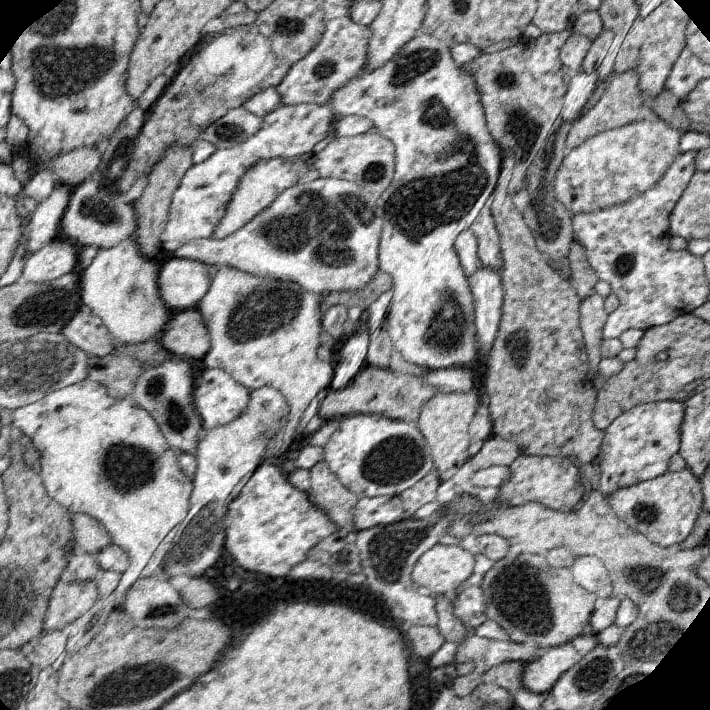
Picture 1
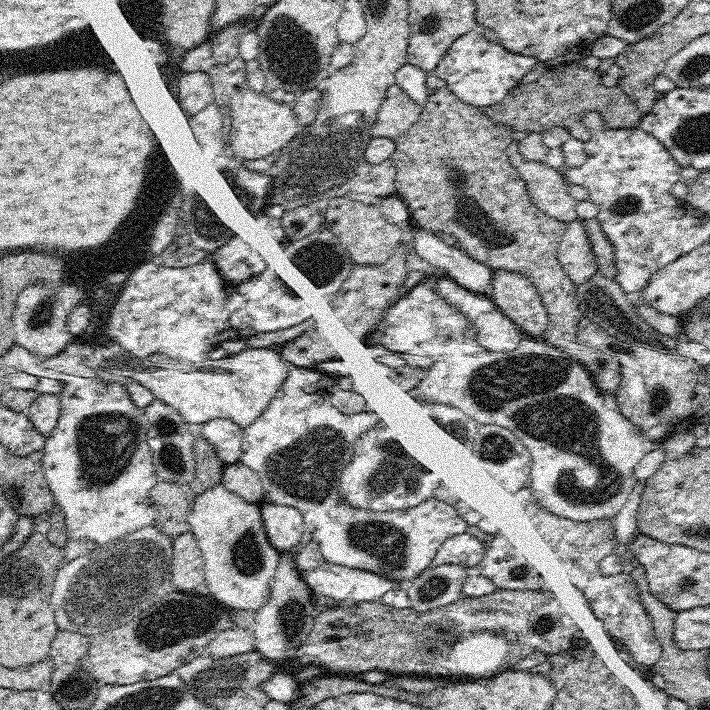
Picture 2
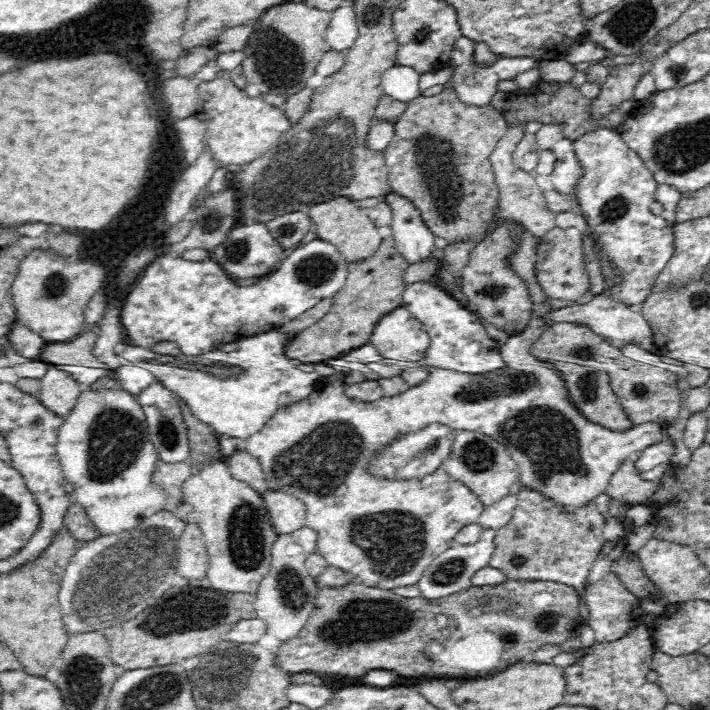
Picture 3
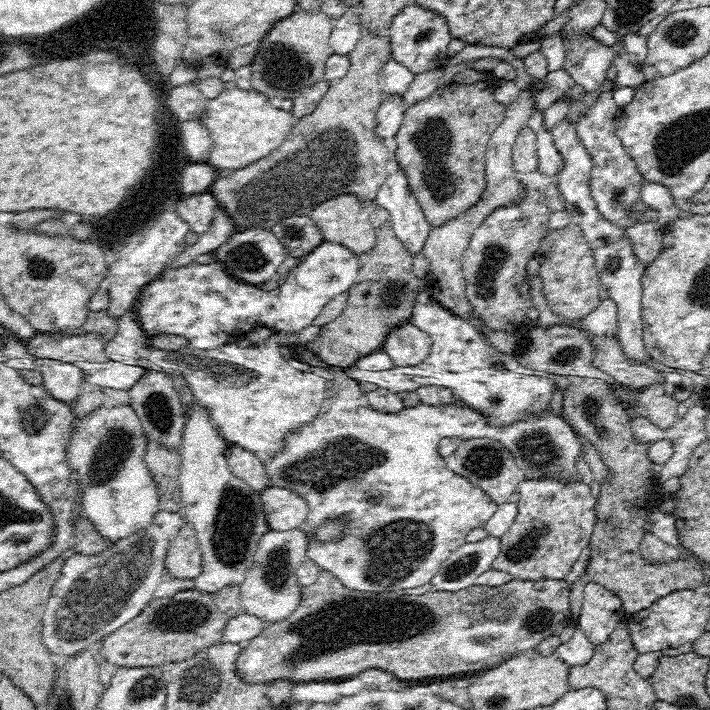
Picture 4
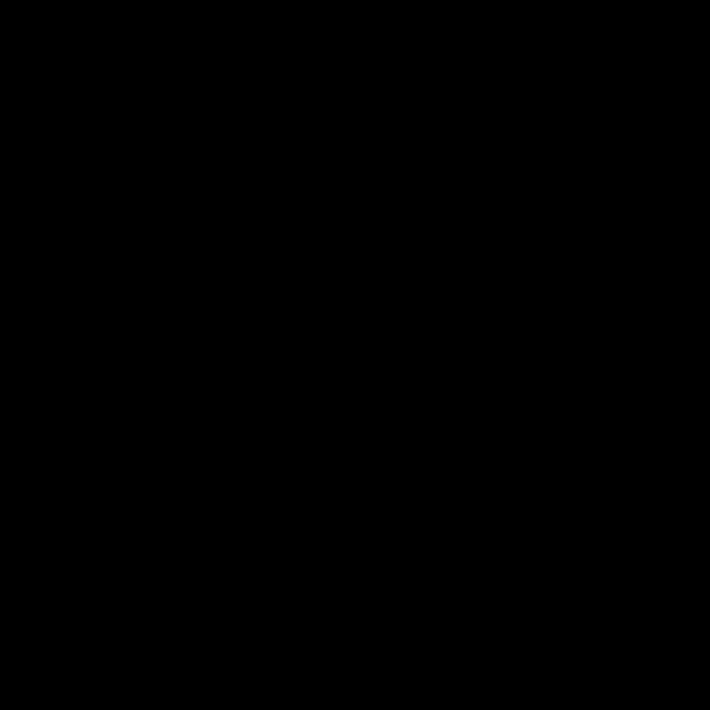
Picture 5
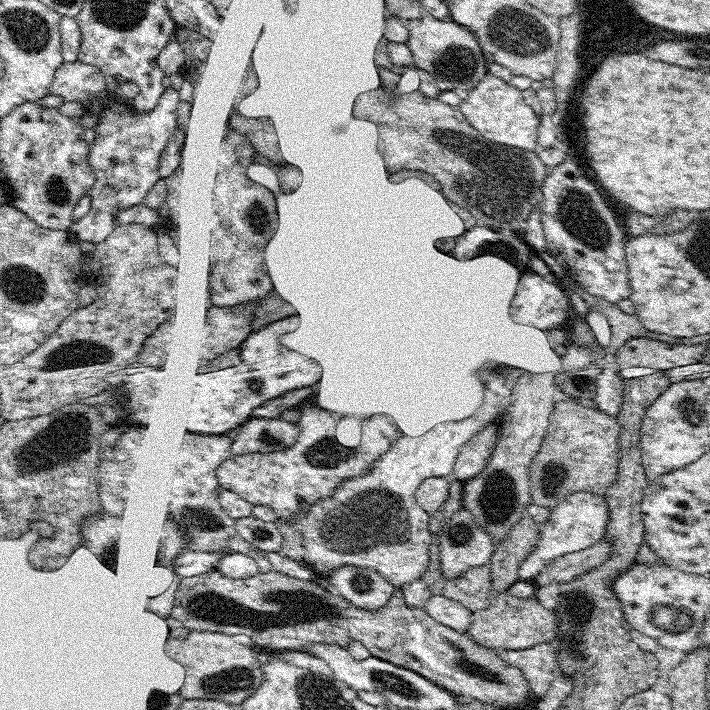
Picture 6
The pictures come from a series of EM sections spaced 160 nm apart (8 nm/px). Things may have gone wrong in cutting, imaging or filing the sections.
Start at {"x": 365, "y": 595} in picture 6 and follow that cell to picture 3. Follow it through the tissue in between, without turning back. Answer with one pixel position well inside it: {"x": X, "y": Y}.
{"x": 385, "y": 536}

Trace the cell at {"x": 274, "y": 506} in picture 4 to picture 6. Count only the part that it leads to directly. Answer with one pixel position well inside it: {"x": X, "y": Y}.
{"x": 433, "y": 493}

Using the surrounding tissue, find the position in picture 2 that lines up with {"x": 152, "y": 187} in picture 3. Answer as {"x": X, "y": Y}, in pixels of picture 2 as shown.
{"x": 141, "y": 195}

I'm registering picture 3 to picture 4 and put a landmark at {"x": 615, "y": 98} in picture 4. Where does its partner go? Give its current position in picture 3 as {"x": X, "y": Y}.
{"x": 618, "y": 108}

